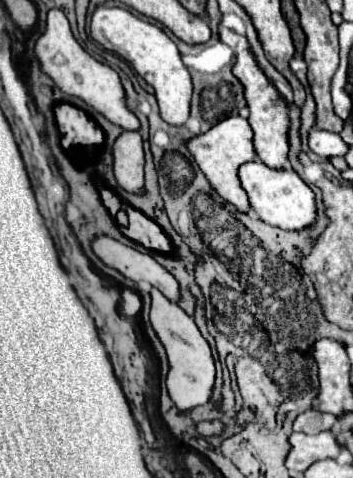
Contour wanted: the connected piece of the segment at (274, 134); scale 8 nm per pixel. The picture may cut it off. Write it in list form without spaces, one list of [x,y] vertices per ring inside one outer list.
[[[219,24],[219,40],[227,46],[231,46],[231,50],[235,52],[235,64],[233,64],[233,76],[243,84],[243,92],[245,92],[245,100],[247,100],[247,108],[249,108],[249,126],[253,130],[253,148],[257,158],[261,158],[267,166],[271,168],[283,168],[287,162],[287,108],[283,98],[279,98],[279,92],[269,84],[269,80],[265,78],[265,74],[261,72],[261,68],[257,66],[255,58],[249,52],[249,44],[245,36],[239,36],[237,32],[225,28],[223,24]]]

